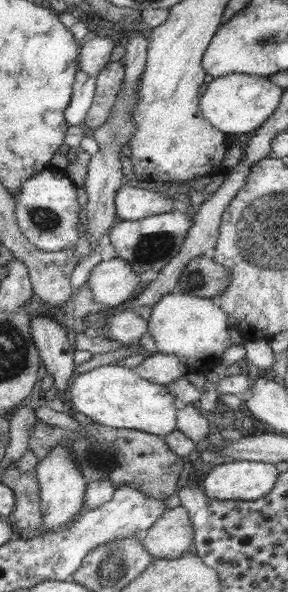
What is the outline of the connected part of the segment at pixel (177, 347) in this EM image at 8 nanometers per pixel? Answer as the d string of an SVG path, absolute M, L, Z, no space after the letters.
M175 291L164 295L152 307L148 331L156 343L158 353L176 355L185 369L195 368L206 373L220 365L224 352L232 344L228 336L226 313L224 309L216 308L212 299L206 296L196 298L189 293Z

